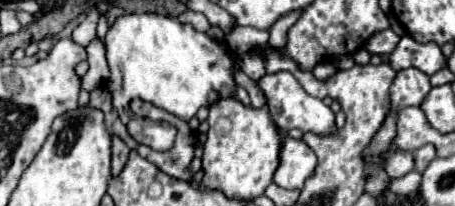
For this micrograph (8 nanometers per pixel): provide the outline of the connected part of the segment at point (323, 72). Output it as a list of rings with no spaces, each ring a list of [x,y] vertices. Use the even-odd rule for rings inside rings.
[[[325,62],[325,64],[319,64],[319,66],[313,70],[315,78],[317,78],[317,80],[321,80],[321,82],[329,80],[329,78],[331,78],[335,72],[337,72],[337,68],[335,68],[333,64],[329,64],[329,62]]]

